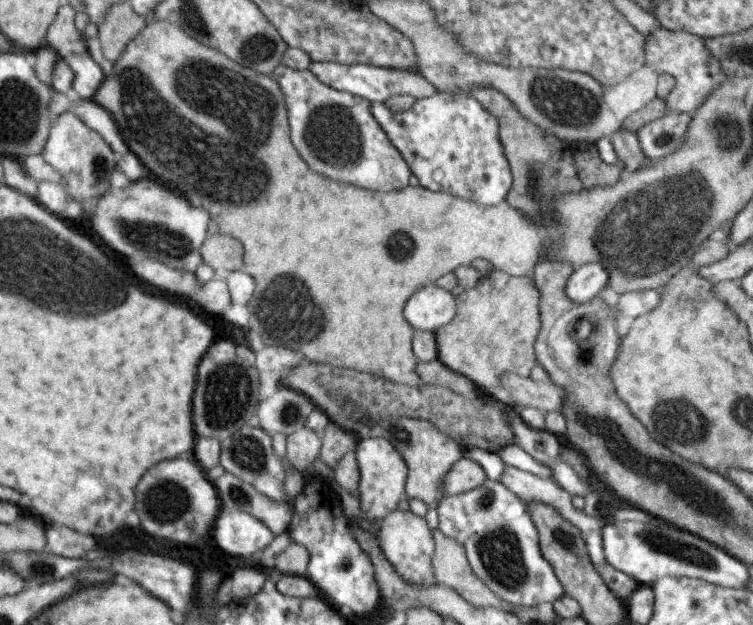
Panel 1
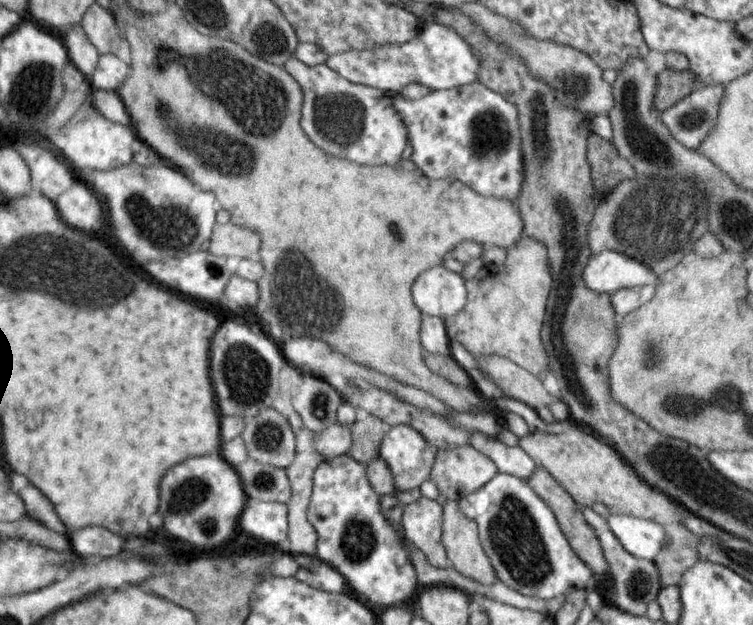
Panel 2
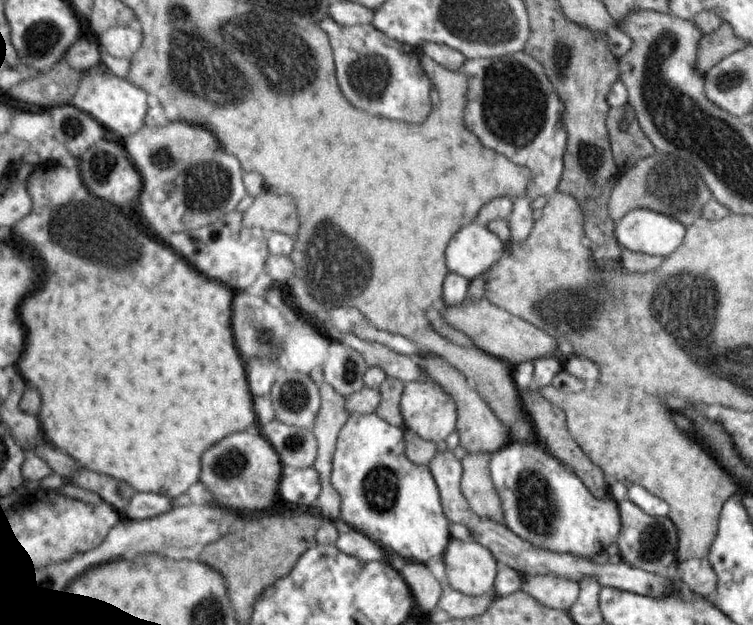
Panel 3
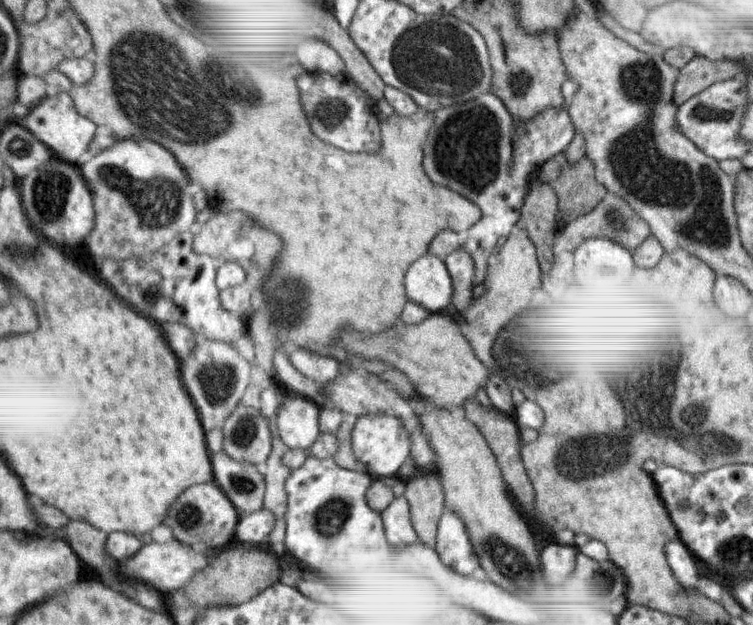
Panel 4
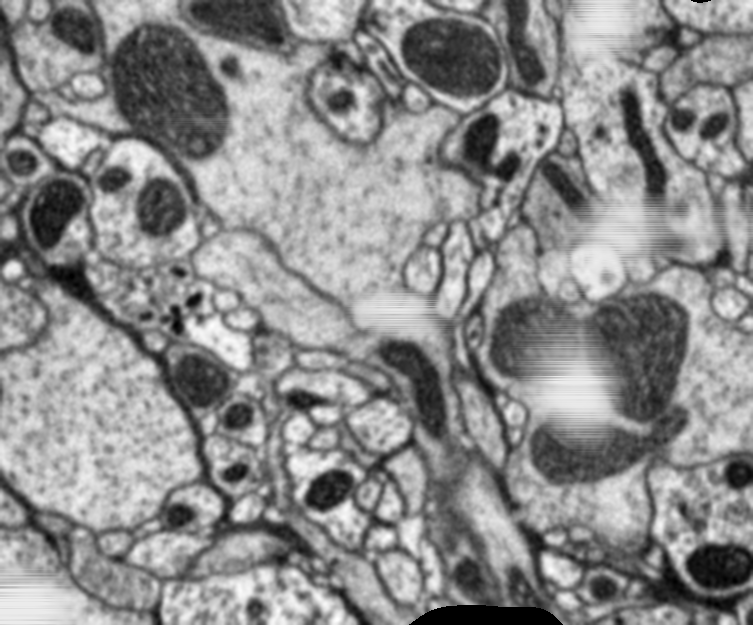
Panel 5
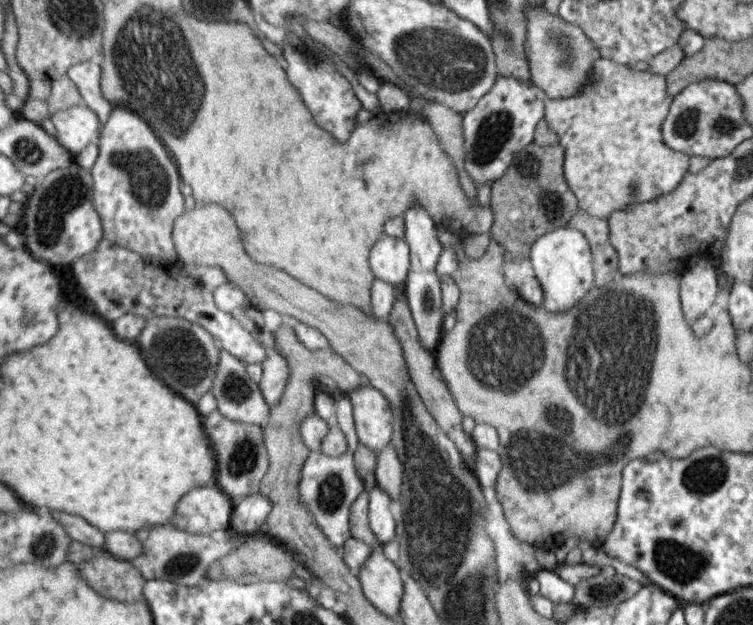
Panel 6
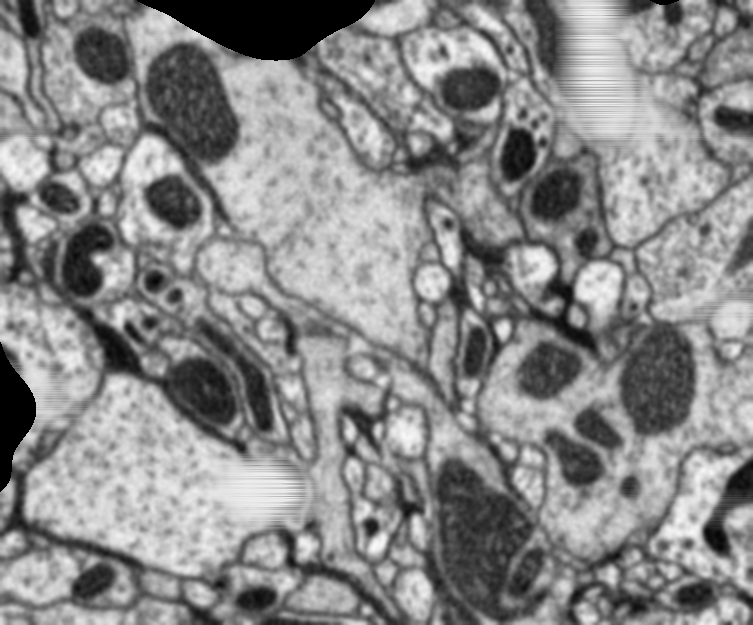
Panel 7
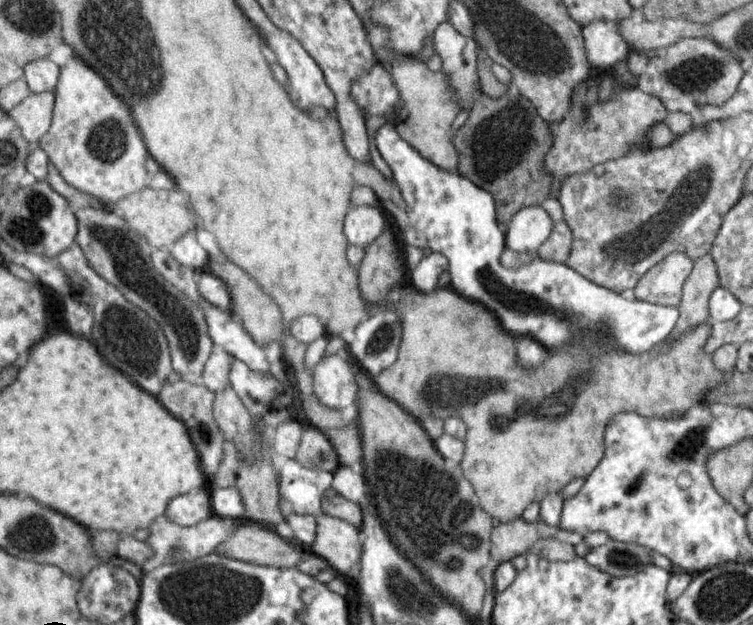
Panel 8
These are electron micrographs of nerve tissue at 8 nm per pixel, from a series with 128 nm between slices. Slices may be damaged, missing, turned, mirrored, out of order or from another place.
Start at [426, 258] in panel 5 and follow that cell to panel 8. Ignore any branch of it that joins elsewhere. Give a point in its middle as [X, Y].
[366, 224]

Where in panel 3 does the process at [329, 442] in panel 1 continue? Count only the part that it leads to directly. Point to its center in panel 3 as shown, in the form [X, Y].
[390, 391]

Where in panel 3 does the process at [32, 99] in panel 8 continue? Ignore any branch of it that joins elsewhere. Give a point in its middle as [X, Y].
[119, 106]

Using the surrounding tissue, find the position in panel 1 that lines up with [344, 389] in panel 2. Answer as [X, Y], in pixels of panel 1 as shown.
[320, 394]

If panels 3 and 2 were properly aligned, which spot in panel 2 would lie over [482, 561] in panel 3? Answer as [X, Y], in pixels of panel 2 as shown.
[453, 598]

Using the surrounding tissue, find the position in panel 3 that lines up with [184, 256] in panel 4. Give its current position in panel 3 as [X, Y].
[233, 230]

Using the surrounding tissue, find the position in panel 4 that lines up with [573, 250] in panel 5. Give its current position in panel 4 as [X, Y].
[570, 247]

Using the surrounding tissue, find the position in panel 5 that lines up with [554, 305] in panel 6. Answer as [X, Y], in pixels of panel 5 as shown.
[581, 302]

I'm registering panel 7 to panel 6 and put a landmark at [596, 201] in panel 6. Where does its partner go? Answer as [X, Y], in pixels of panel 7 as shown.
[636, 237]

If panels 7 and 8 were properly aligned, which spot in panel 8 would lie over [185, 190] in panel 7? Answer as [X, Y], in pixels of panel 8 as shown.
[120, 146]

